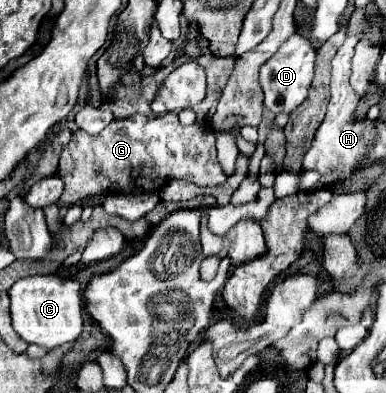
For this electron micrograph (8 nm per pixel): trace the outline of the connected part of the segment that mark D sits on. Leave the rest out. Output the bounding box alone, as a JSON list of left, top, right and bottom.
[259,25,317,113]

